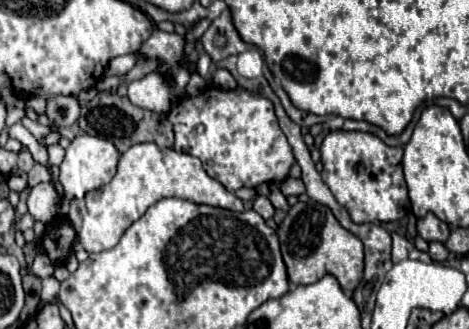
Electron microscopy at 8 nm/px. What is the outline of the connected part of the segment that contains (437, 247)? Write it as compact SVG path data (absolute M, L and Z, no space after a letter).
M431 242L429 244L429 256L435 262L445 262L447 260L447 250L445 250L445 246L441 242Z

